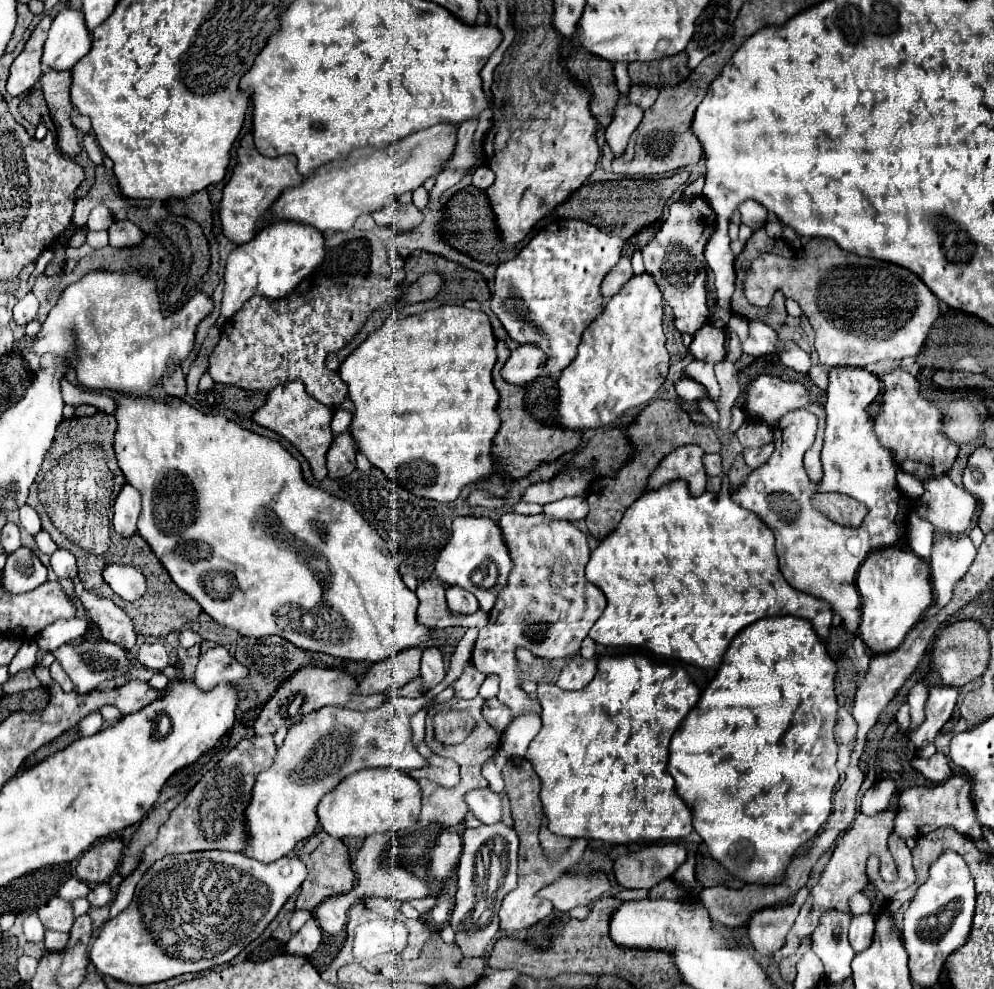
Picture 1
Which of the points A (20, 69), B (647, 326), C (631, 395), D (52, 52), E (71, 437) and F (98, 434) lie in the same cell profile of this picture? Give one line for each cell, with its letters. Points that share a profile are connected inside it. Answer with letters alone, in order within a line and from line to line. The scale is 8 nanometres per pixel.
A
B C
D
E F

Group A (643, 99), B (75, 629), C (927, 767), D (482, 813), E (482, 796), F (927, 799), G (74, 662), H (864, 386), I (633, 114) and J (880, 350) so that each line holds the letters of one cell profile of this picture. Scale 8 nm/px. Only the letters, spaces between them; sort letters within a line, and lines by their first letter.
A
B
C
D E
F
G
H
I
J

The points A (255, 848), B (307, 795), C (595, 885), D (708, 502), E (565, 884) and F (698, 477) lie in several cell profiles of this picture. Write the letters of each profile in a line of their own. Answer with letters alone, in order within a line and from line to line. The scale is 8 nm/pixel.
A B
C E
D
F

